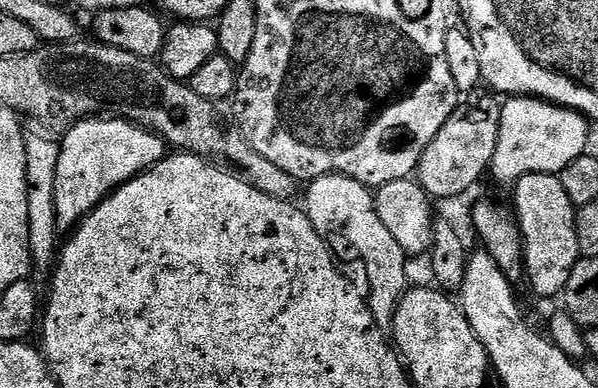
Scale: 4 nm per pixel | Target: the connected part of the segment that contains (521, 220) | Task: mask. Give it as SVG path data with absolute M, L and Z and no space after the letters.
M527 174L522 180L516 181L513 190L513 204L517 207L515 219L517 229L521 231L524 283L529 283L530 290L537 296L560 297L567 286L567 278L571 278L571 270L582 259L579 238L575 238L577 209L573 207L571 198L567 198L567 190L563 190L563 182L557 174Z

